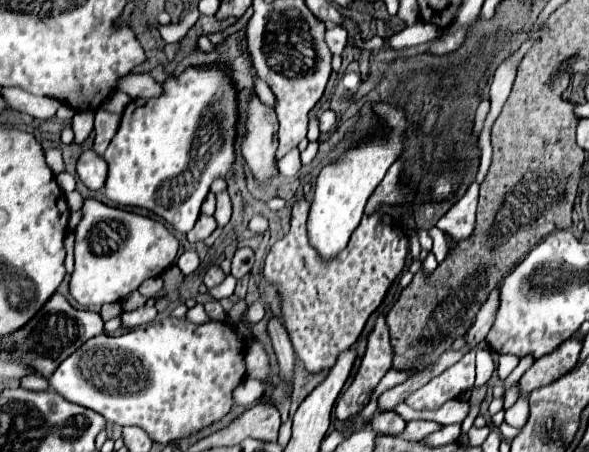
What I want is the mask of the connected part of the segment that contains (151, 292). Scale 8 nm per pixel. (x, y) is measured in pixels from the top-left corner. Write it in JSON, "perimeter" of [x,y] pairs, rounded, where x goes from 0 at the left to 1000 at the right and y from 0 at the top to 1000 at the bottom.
{"perimeter":[[[263,613],[263,617],[250,617],[250,622],[236,635],[236,644],[239,644],[246,657],[263,657],[263,648],[270,648],[273,635],[277,635],[273,613]]]}

